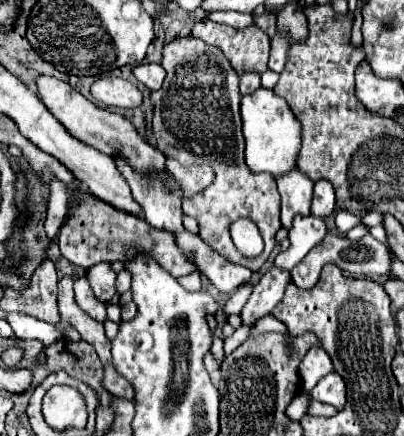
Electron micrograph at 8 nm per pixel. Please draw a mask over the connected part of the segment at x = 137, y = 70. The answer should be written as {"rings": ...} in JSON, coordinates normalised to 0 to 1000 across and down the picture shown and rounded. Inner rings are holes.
{"rings":[[[349,144],[329,154],[329,172],[339,177],[339,186],[349,186],[354,195],[364,195],[374,209],[394,204],[403,181],[408,181],[408,163],[394,144]]]}

